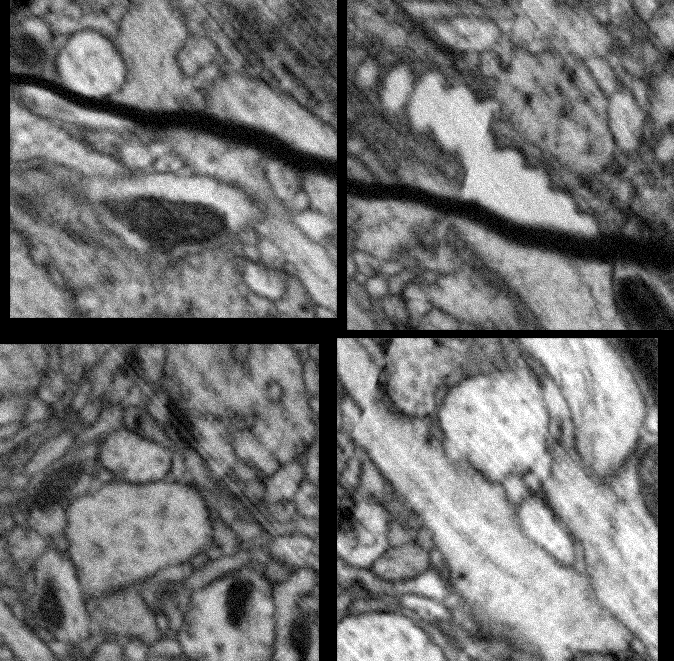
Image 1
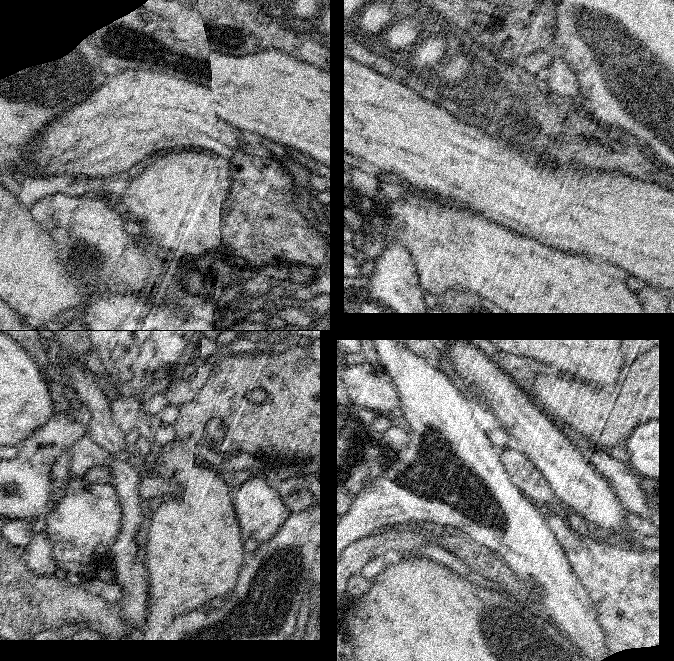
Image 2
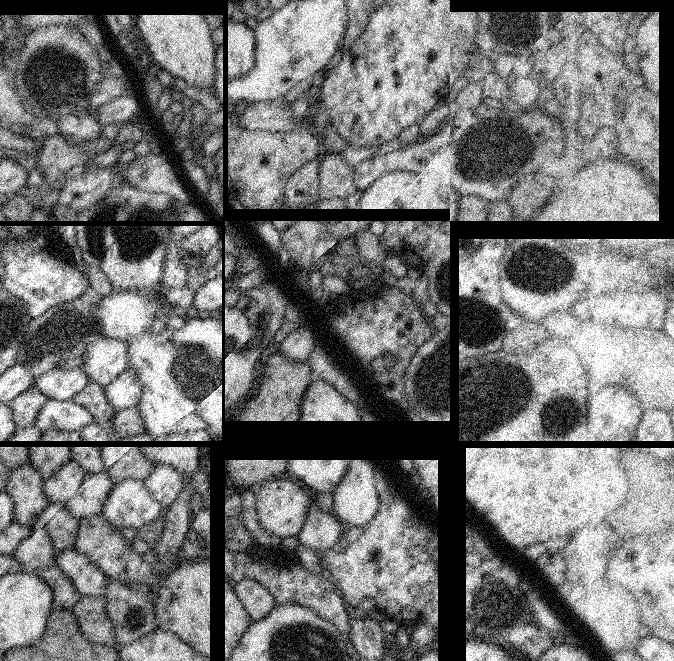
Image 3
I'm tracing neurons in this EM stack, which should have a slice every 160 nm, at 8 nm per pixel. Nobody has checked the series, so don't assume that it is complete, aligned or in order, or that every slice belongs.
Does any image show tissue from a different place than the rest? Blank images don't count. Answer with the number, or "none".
3

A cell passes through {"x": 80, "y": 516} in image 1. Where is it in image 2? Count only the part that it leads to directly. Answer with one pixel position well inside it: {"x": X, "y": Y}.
{"x": 196, "y": 543}

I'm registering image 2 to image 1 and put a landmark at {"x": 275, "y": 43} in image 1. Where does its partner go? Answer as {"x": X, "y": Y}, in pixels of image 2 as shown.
{"x": 632, "y": 247}

